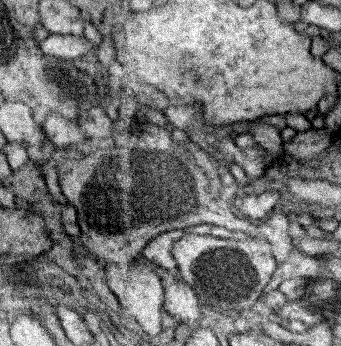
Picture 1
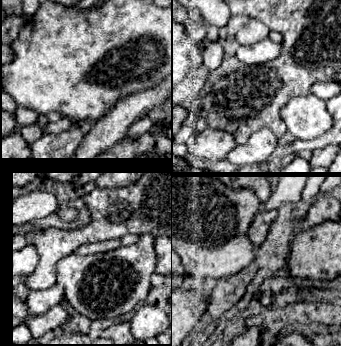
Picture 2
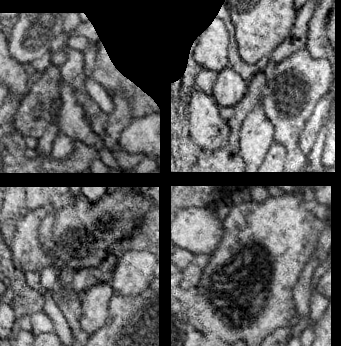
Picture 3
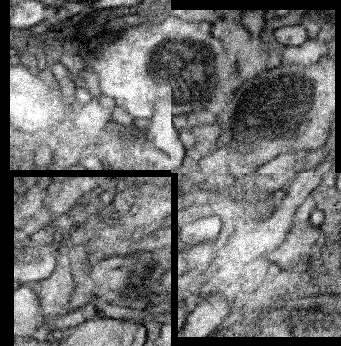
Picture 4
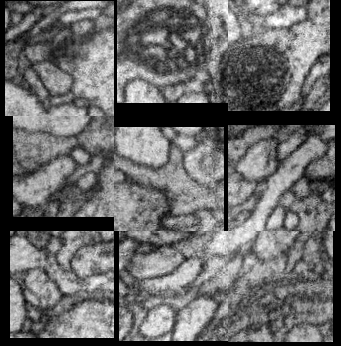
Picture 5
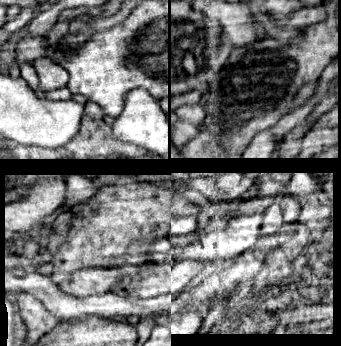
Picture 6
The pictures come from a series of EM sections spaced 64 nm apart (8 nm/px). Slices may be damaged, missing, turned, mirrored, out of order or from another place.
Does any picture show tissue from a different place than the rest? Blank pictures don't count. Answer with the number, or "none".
none

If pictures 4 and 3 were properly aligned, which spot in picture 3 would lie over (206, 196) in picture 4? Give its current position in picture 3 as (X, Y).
(119, 207)

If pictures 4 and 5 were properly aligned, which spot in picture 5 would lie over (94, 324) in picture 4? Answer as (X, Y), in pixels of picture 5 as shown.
(84, 310)

